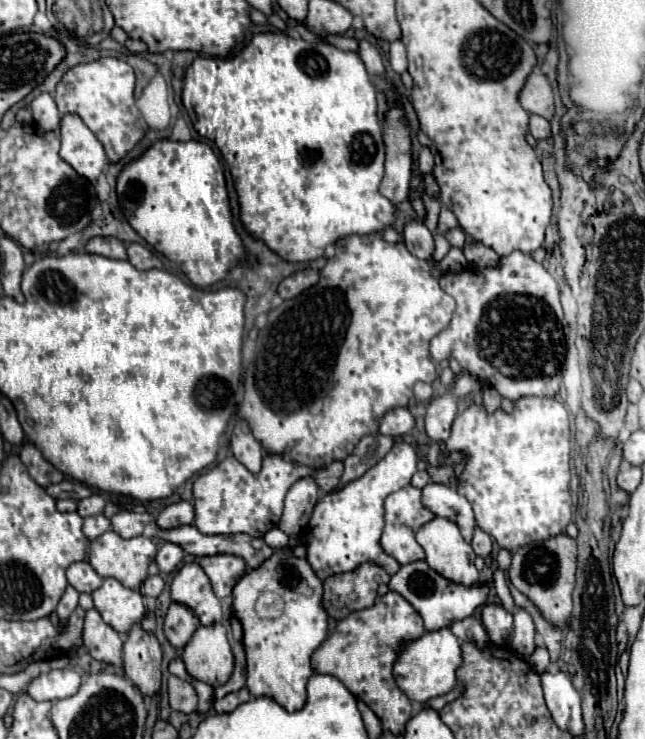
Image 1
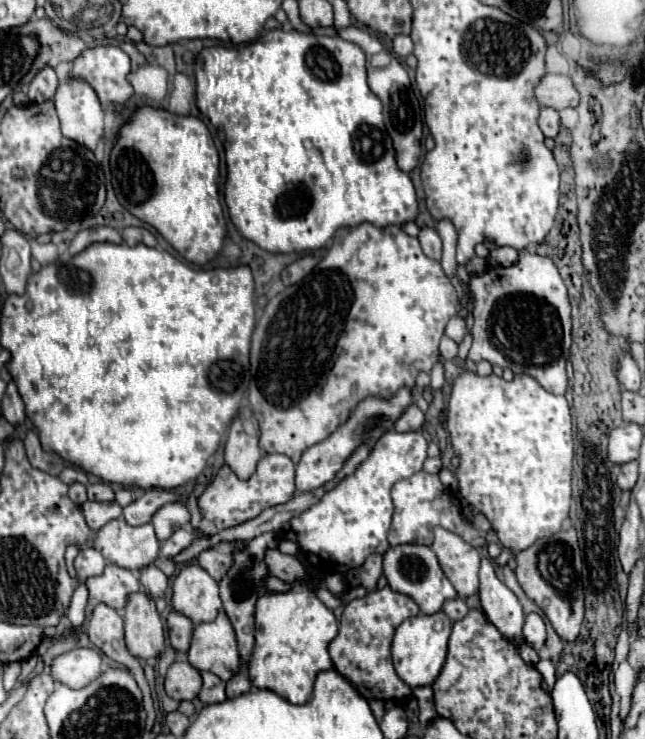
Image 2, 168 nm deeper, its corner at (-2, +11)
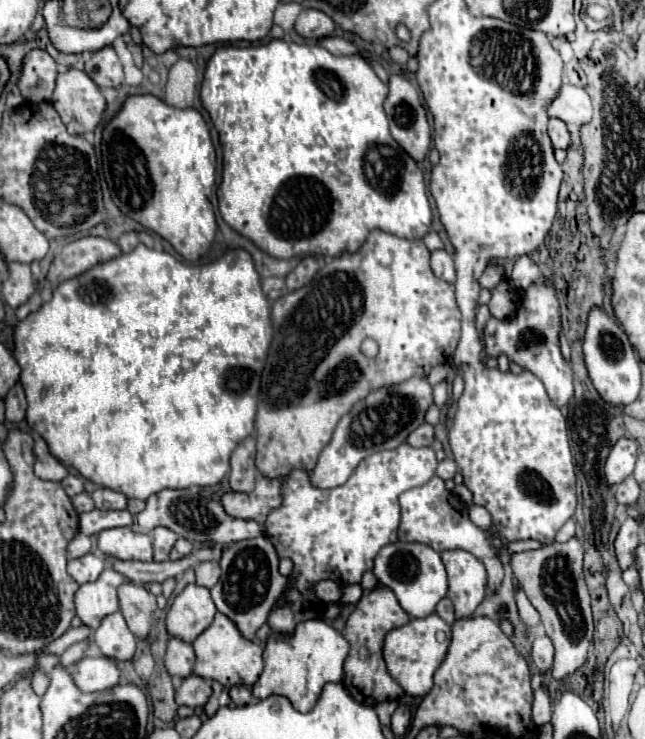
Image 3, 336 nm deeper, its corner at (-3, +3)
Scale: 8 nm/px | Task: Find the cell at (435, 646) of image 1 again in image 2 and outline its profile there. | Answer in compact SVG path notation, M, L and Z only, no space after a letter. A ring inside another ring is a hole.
M439 611L433 615L415 615L409 617L407 621L403 621L393 637L393 645L391 645L391 653L393 653L393 665L397 675L413 689L413 687L421 687L421 685L433 685L433 681L439 677L443 663L447 659L447 641L451 635L451 627L453 623L449 621L449 617Z

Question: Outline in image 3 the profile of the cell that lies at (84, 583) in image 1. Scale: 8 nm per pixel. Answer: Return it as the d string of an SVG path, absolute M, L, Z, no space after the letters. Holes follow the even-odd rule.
M94 553L68 561L68 575L80 585L88 583L88 581L96 581L102 571L104 571L104 561L102 561L102 557L94 555Z

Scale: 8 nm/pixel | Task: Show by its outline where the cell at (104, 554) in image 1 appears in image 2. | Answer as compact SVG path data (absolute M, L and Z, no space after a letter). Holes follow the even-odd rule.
M119 517L97 531L93 547L103 553L109 563L131 571L141 571L155 561L161 541L155 537L151 523L131 527Z

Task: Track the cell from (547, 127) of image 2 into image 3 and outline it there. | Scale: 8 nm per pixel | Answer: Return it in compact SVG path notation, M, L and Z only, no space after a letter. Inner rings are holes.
M550 119L548 123L548 135L552 139L552 145L554 149L566 149L570 145L570 133L568 133L568 127L564 121L560 119Z

